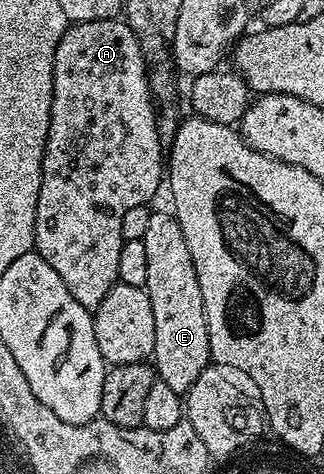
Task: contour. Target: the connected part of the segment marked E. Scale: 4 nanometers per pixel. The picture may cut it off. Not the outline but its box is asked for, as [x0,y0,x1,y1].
[144,211,211,394]

